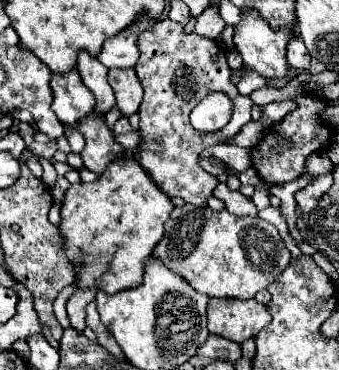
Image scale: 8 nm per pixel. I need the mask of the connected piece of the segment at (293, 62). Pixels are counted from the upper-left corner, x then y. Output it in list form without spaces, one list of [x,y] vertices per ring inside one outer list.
[[[291,39],[289,45],[287,45],[287,63],[289,67],[293,69],[299,69],[299,71],[307,71],[309,65],[311,65],[311,57],[303,45],[301,39]]]

